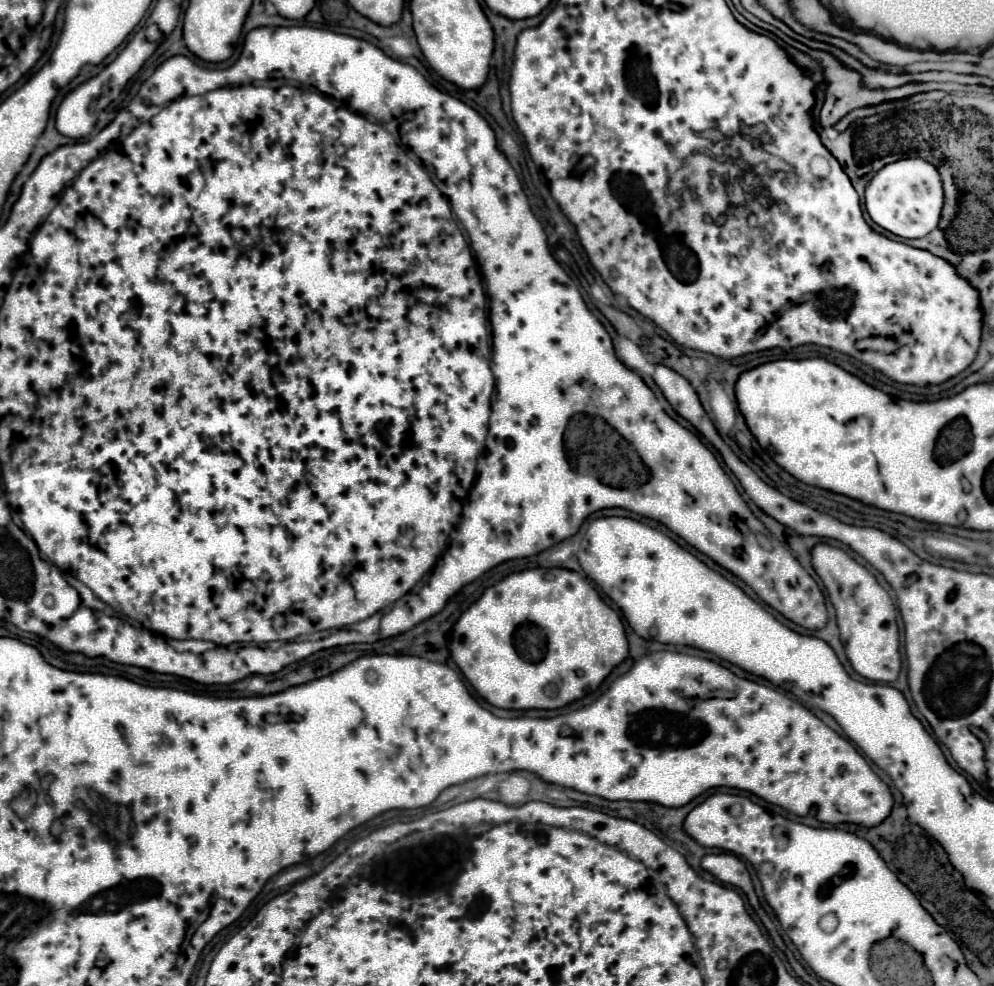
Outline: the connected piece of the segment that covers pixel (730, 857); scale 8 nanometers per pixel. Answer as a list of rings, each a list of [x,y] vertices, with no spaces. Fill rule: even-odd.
[[[706,854],[702,858],[702,868],[708,870],[710,874],[714,874],[720,882],[742,888],[744,894],[748,896],[748,900],[756,902],[750,874],[748,874],[744,862],[740,858],[736,858],[734,854]]]

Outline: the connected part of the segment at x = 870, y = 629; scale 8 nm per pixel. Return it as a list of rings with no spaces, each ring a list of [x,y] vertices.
[[[818,544],[812,550],[812,564],[818,576],[822,578],[830,602],[836,608],[840,640],[846,648],[846,656],[852,668],[874,682],[894,682],[900,674],[900,636],[896,626],[896,608],[888,592],[876,582],[876,578],[852,560],[844,550]]]

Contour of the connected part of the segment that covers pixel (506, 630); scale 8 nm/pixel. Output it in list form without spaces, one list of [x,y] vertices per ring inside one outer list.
[[[532,568],[510,574],[484,594],[456,620],[450,640],[450,656],[476,692],[492,706],[506,710],[562,708],[582,698],[628,656],[628,640],[622,620],[584,576],[566,568]]]

